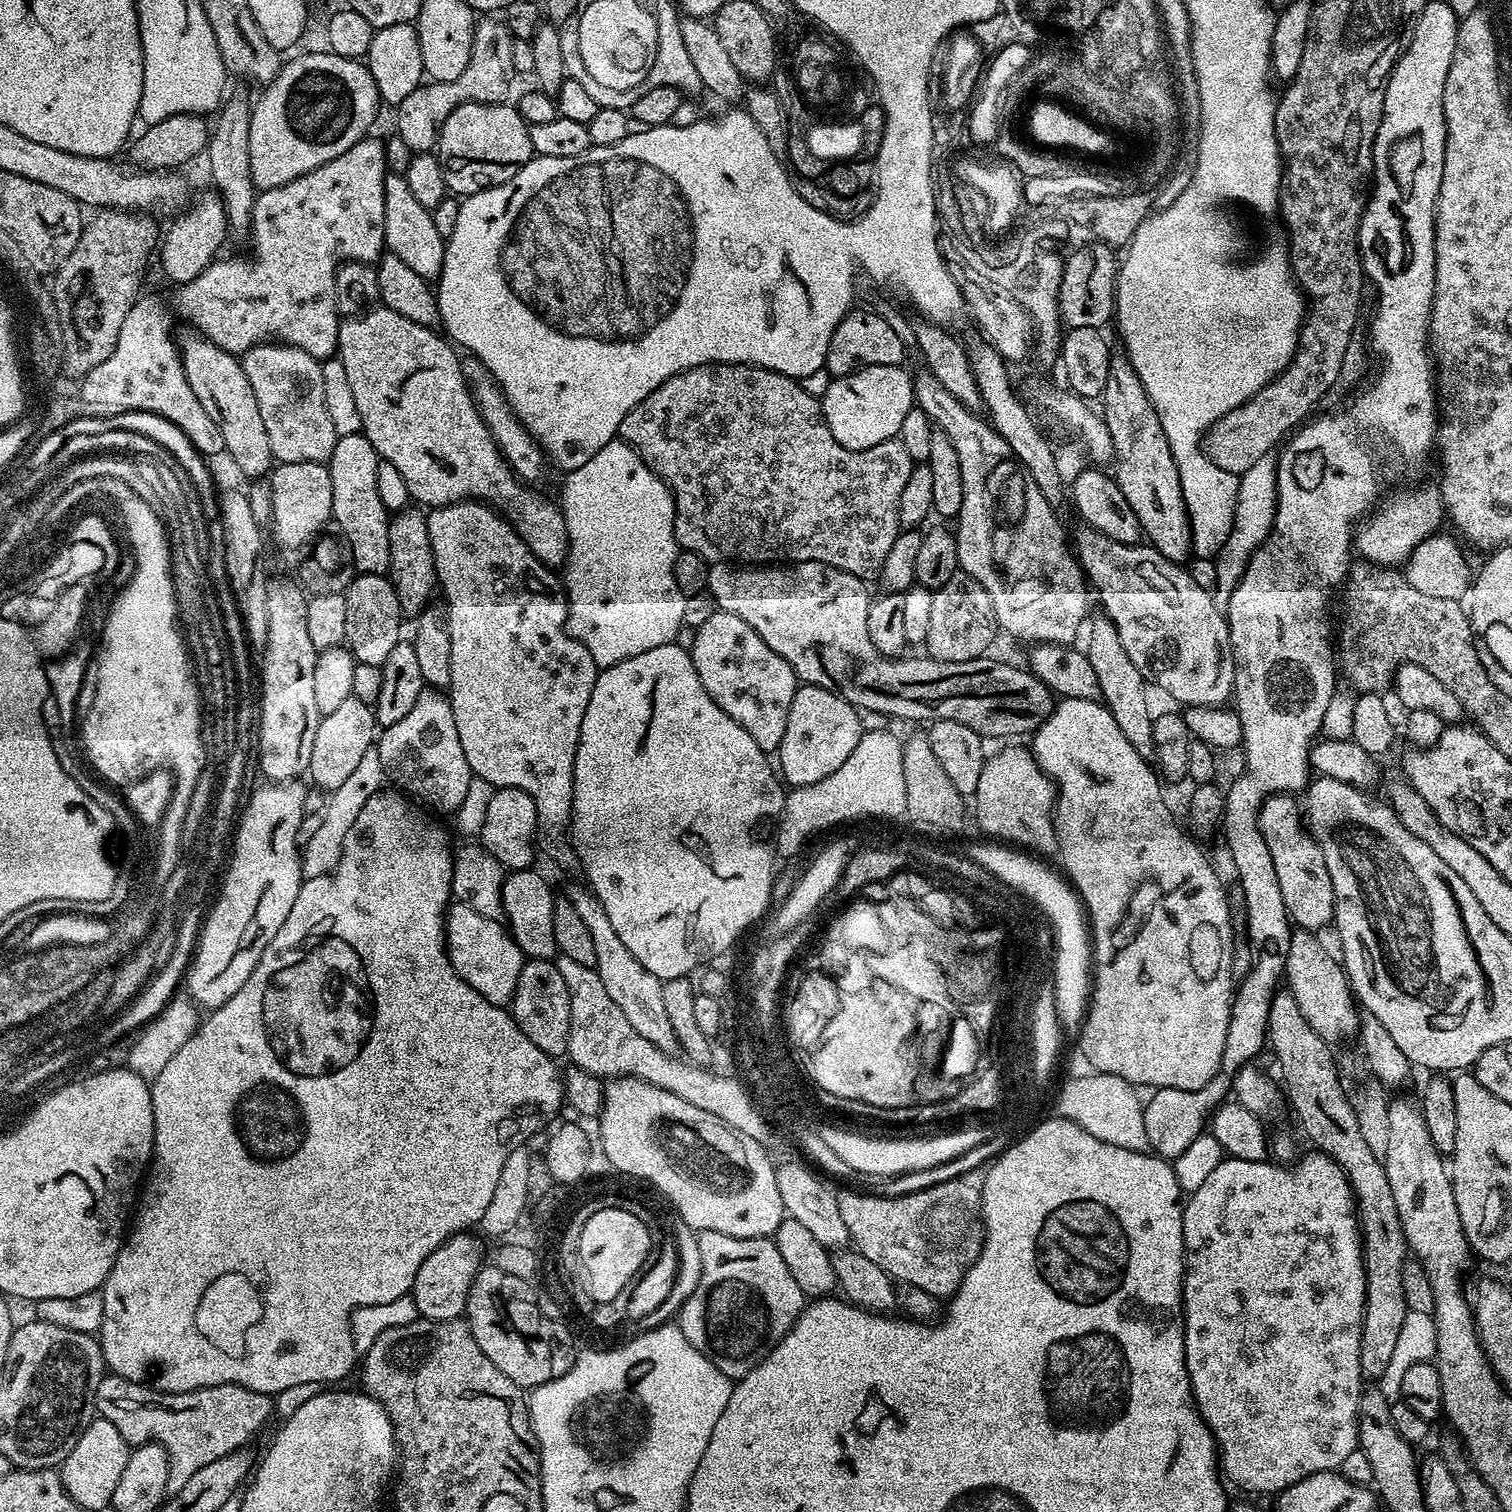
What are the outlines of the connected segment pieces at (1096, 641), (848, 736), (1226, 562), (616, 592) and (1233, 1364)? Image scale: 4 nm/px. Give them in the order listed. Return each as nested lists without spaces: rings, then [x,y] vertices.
[[[1097,614],[1092,620],[1092,625],[1090,624],[1091,620],[1086,628],[1086,636],[1088,632],[1086,655],[1088,664],[1098,678],[1103,703],[1114,718],[1118,730],[1126,734],[1126,742],[1130,742],[1130,746],[1138,750],[1143,760],[1151,761],[1156,755],[1152,726],[1154,712],[1148,709],[1148,692],[1144,689],[1146,687],[1144,676],[1138,670],[1138,666],[1130,662],[1130,654],[1126,654],[1126,650],[1122,647],[1122,638],[1118,638],[1118,630],[1109,616]]]
[[[804,684],[797,687],[794,702],[790,706],[790,718],[786,722],[786,734],[778,749],[778,757],[780,756],[779,775],[785,781],[788,779],[792,788],[801,788],[834,774],[834,770],[838,770],[838,766],[842,766],[842,762],[846,762],[846,758],[850,758],[850,754],[854,754],[854,746],[858,746],[862,735],[860,715],[861,713],[854,705],[839,696],[837,692],[819,688],[816,684]]]
[[[1269,454],[1258,458],[1250,470],[1239,477],[1237,502],[1233,508],[1233,524],[1224,544],[1221,546],[1216,562],[1216,586],[1214,599],[1216,607],[1227,609],[1233,590],[1246,574],[1252,555],[1264,545],[1272,532],[1272,523],[1276,521],[1276,463],[1277,457]]]
[[[620,438],[611,440],[609,444],[602,446],[602,450],[598,450],[598,454],[594,454],[594,458],[590,458],[590,462],[571,469],[565,476],[568,477],[565,478],[564,485],[560,488],[558,509],[563,517],[566,537],[566,563],[562,568],[562,588],[568,601],[568,623],[566,625],[568,631],[572,633],[572,637],[577,642],[586,646],[590,658],[594,658],[597,669],[600,670],[609,668],[611,664],[617,664],[631,656],[642,654],[646,650],[654,650],[663,644],[673,643],[681,624],[684,623],[682,610],[684,609],[685,596],[678,590],[678,582],[674,582],[674,574],[672,573],[678,545],[674,534],[676,503],[672,501],[671,488],[660,477],[652,473],[646,466],[646,462],[642,462],[640,455]]]
[[[1313,1151],[1313,1156],[1299,1157],[1295,1166],[1281,1166],[1276,1162],[1265,1162],[1262,1160],[1233,1160],[1225,1158],[1221,1160],[1214,1170],[1210,1170],[1210,1178],[1198,1186],[1187,1197],[1184,1209],[1184,1361],[1188,1367],[1188,1381],[1192,1383],[1192,1398],[1196,1411],[1203,1418],[1208,1429],[1212,1431],[1212,1437],[1216,1439],[1218,1449],[1218,1464],[1223,1475],[1228,1476],[1240,1488],[1248,1492],[1273,1492],[1279,1494],[1290,1487],[1294,1482],[1306,1478],[1310,1474],[1319,1472],[1330,1472],[1339,1469],[1342,1458],[1350,1454],[1350,1450],[1358,1447],[1358,1417],[1360,1415],[1360,1393],[1362,1391],[1362,1377],[1360,1374],[1360,1343],[1362,1342],[1362,1318],[1366,1306],[1366,1270],[1364,1269],[1364,1249],[1360,1234],[1360,1222],[1358,1209],[1352,1195],[1352,1188],[1348,1185],[1348,1177],[1332,1157],[1323,1152]]]

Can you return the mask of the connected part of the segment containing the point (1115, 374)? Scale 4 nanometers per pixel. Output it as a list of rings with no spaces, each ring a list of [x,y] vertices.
[[[1113,351],[1110,358],[1110,378],[1106,382],[1106,390],[1102,397],[1103,404],[1102,417],[1110,432],[1110,441],[1113,442],[1116,485],[1122,490],[1126,502],[1130,502],[1130,510],[1134,510],[1140,523],[1141,533],[1146,537],[1147,543],[1151,547],[1157,548],[1172,563],[1183,565],[1189,559],[1193,549],[1187,506],[1183,500],[1182,482],[1179,481],[1179,468],[1173,454],[1171,454],[1166,434],[1163,433],[1162,422],[1158,418],[1158,410],[1150,402],[1134,366],[1123,351]]]

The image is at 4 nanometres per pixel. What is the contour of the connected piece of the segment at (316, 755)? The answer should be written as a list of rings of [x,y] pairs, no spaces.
[[[356,696],[346,698],[342,706],[337,706],[332,713],[321,716],[320,725],[314,734],[314,750],[310,750],[310,762],[307,775],[312,776],[312,784],[320,790],[335,790],[346,782],[346,777],[358,766],[362,754],[373,747],[374,732],[377,727],[373,709]]]

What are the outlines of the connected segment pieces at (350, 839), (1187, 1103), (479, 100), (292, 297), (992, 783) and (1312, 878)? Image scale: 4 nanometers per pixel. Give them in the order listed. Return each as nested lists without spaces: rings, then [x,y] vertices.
[[[381,790],[381,791],[378,791],[378,792],[376,792],[376,793],[375,793],[375,794],[374,794],[374,795],[372,795],[372,796],[371,796],[371,797],[370,797],[370,798],[369,798],[369,800],[366,800],[366,801],[364,801],[364,805],[363,805],[363,806],[362,806],[362,810],[358,810],[358,818],[354,818],[354,822],[353,822],[353,823],[352,823],[352,825],[350,825],[350,827],[349,827],[349,828],[348,828],[348,837],[347,837],[347,838],[346,838],[346,842],[345,842],[345,843],[344,843],[344,853],[343,853],[343,854],[342,854],[342,858],[341,858],[341,859],[340,859],[340,860],[338,860],[338,861],[337,861],[337,862],[336,862],[336,866],[335,866],[335,868],[333,868],[333,869],[332,869],[332,871],[331,871],[331,872],[329,872],[329,873],[328,873],[328,875],[326,875],[326,876],[314,876],[314,877],[311,877],[311,878],[308,878],[308,879],[305,879],[305,880],[304,880],[304,881],[303,881],[303,883],[301,883],[301,885],[300,885],[300,893],[299,893],[299,894],[298,894],[298,898],[294,898],[294,906],[290,906],[290,914],[286,914],[286,922],[282,922],[282,930],[278,930],[278,934],[274,934],[274,938],[273,938],[273,939],[272,939],[272,941],[271,941],[271,942],[270,942],[270,946],[266,946],[266,950],[265,950],[265,951],[264,951],[264,953],[263,953],[263,954],[262,954],[262,958],[261,958],[261,959],[260,959],[260,965],[259,965],[259,966],[258,966],[258,967],[256,967],[256,968],[255,968],[255,969],[254,969],[254,971],[253,971],[253,972],[252,972],[252,973],[251,973],[251,974],[250,974],[250,978],[246,978],[246,982],[245,982],[245,983],[244,983],[244,985],[243,985],[243,986],[242,986],[242,990],[238,990],[238,994],[234,994],[234,995],[233,995],[233,996],[231,996],[231,998],[230,998],[230,999],[228,999],[228,1001],[227,1001],[227,1002],[226,1002],[226,1003],[225,1003],[225,1004],[224,1004],[224,1005],[223,1005],[223,1006],[222,1006],[222,1007],[220,1007],[220,1008],[214,1008],[214,1009],[211,1009],[211,1011],[209,1011],[209,1012],[208,1012],[208,1013],[207,1013],[207,1016],[208,1016],[208,1021],[206,1021],[206,1022],[205,1022],[205,1024],[204,1024],[204,1021],[203,1021],[203,1023],[201,1023],[201,1024],[200,1024],[200,1025],[199,1025],[199,1027],[197,1027],[197,1029],[196,1029],[196,1032],[195,1032],[195,1034],[193,1034],[193,1036],[192,1036],[192,1037],[190,1037],[190,1039],[188,1039],[188,1041],[187,1041],[187,1042],[186,1042],[186,1046],[182,1046],[182,1050],[178,1050],[178,1054],[174,1054],[174,1058],[170,1058],[170,1062],[169,1062],[169,1064],[168,1064],[168,1065],[166,1065],[166,1067],[164,1067],[164,1068],[163,1068],[163,1070],[162,1070],[162,1074],[158,1074],[158,1078],[157,1078],[157,1079],[156,1079],[156,1080],[154,1080],[154,1081],[151,1081],[151,1084],[150,1084],[150,1087],[151,1087],[151,1089],[152,1089],[152,1109],[153,1109],[153,1110],[154,1110],[154,1122],[155,1122],[155,1123],[156,1123],[156,1143],[155,1143],[155,1145],[154,1145],[154,1159],[153,1159],[153,1160],[152,1160],[152,1161],[151,1161],[151,1164],[150,1164],[150,1171],[149,1171],[149,1172],[148,1172],[148,1173],[147,1173],[147,1176],[146,1176],[146,1183],[145,1183],[145,1184],[144,1184],[144,1185],[143,1185],[143,1188],[142,1188],[142,1195],[141,1195],[141,1196],[140,1196],[140,1197],[139,1197],[139,1200],[138,1200],[138,1207],[137,1207],[137,1208],[136,1208],[136,1209],[135,1209],[135,1212],[134,1212],[134,1223],[133,1223],[133,1224],[132,1224],[132,1225],[131,1225],[131,1228],[130,1228],[130,1231],[129,1231],[129,1232],[128,1232],[128,1233],[127,1233],[127,1236],[126,1236],[126,1239],[125,1239],[125,1240],[124,1240],[124,1241],[123,1241],[123,1243],[121,1243],[121,1245],[120,1245],[120,1252],[119,1252],[119,1253],[118,1253],[118,1255],[116,1255],[116,1261],[114,1261],[114,1262],[113,1262],[113,1264],[112,1264],[112,1268],[111,1268],[111,1270],[110,1270],[110,1271],[109,1271],[109,1272],[108,1272],[108,1276],[107,1276],[107,1278],[105,1278],[105,1279],[104,1279],[104,1282],[103,1282],[103,1285],[102,1285],[102,1291],[103,1291],[103,1294],[104,1294],[104,1317],[103,1317],[103,1318],[102,1318],[102,1326],[101,1326],[101,1327],[100,1327],[100,1330],[99,1330],[99,1333],[98,1333],[98,1343],[99,1343],[99,1345],[100,1345],[100,1350],[101,1350],[101,1353],[102,1353],[102,1355],[103,1355],[103,1357],[104,1357],[104,1362],[105,1362],[105,1365],[107,1365],[107,1367],[108,1367],[108,1368],[109,1368],[109,1369],[111,1369],[111,1371],[112,1371],[112,1372],[113,1372],[113,1373],[115,1373],[115,1375],[117,1375],[117,1376],[124,1376],[124,1377],[125,1377],[125,1378],[127,1378],[127,1380],[134,1380],[134,1381],[137,1381],[137,1382],[140,1382],[140,1381],[143,1381],[143,1380],[145,1380],[145,1381],[148,1381],[148,1380],[153,1380],[153,1382],[154,1382],[154,1383],[156,1383],[156,1384],[153,1384],[153,1385],[155,1385],[155,1387],[156,1387],[156,1388],[157,1388],[157,1389],[159,1389],[159,1391],[161,1391],[161,1392],[163,1392],[163,1393],[165,1393],[165,1394],[171,1394],[171,1392],[185,1392],[185,1394],[191,1394],[191,1393],[193,1393],[193,1392],[198,1392],[198,1391],[200,1391],[200,1389],[201,1389],[201,1388],[209,1388],[209,1387],[210,1387],[210,1386],[218,1386],[218,1385],[219,1385],[219,1384],[241,1384],[241,1385],[242,1385],[242,1386],[246,1386],[246,1387],[247,1387],[247,1388],[249,1388],[249,1389],[250,1389],[250,1390],[254,1390],[254,1391],[255,1391],[255,1392],[267,1392],[267,1393],[269,1393],[269,1394],[275,1394],[275,1393],[278,1393],[278,1392],[281,1392],[281,1391],[282,1391],[282,1390],[286,1390],[286,1389],[287,1389],[287,1388],[289,1388],[289,1387],[290,1387],[290,1386],[302,1386],[302,1382],[310,1382],[310,1383],[311,1383],[311,1384],[312,1384],[312,1385],[313,1385],[313,1386],[332,1386],[332,1385],[335,1385],[335,1384],[332,1384],[332,1383],[334,1383],[334,1382],[335,1382],[335,1380],[340,1380],[340,1379],[342,1379],[342,1378],[343,1378],[343,1376],[344,1376],[344,1375],[346,1375],[346,1374],[347,1374],[347,1372],[348,1372],[348,1371],[350,1371],[350,1370],[351,1370],[351,1368],[352,1368],[352,1367],[354,1367],[354,1366],[355,1366],[355,1364],[356,1364],[356,1367],[357,1367],[357,1364],[358,1364],[358,1353],[357,1353],[357,1350],[356,1350],[356,1343],[355,1343],[355,1342],[353,1342],[353,1341],[352,1341],[352,1314],[353,1314],[353,1312],[355,1312],[355,1311],[356,1311],[356,1309],[358,1309],[358,1308],[361,1308],[361,1307],[362,1307],[362,1306],[374,1306],[374,1305],[375,1305],[375,1304],[381,1304],[381,1303],[382,1303],[382,1302],[394,1302],[394,1298],[402,1298],[402,1297],[403,1297],[403,1296],[406,1296],[406,1295],[409,1295],[409,1293],[411,1293],[411,1290],[412,1290],[412,1283],[413,1283],[413,1282],[414,1282],[414,1278],[415,1278],[415,1277],[416,1277],[416,1275],[417,1275],[417,1274],[418,1274],[418,1270],[419,1270],[419,1269],[420,1269],[420,1267],[421,1267],[421,1266],[422,1266],[422,1262],[426,1262],[426,1258],[430,1258],[430,1254],[434,1254],[434,1250],[438,1250],[438,1249],[439,1249],[439,1248],[440,1248],[440,1247],[442,1247],[442,1245],[444,1245],[444,1244],[445,1244],[445,1243],[446,1243],[446,1242],[447,1242],[447,1240],[449,1240],[449,1238],[450,1238],[450,1237],[451,1237],[451,1236],[459,1236],[459,1235],[461,1235],[461,1234],[464,1234],[464,1233],[467,1233],[467,1232],[468,1232],[468,1231],[469,1231],[469,1229],[471,1229],[471,1228],[468,1228],[468,1227],[470,1227],[470,1226],[471,1226],[471,1224],[473,1224],[473,1226],[476,1226],[476,1225],[479,1225],[479,1222],[480,1222],[480,1220],[481,1220],[481,1219],[482,1219],[482,1218],[483,1218],[483,1217],[484,1217],[484,1215],[485,1215],[485,1214],[486,1214],[486,1206],[490,1206],[490,1198],[494,1198],[494,1186],[498,1186],[498,1174],[502,1174],[502,1166],[506,1166],[506,1158],[510,1158],[510,1154],[511,1154],[511,1153],[512,1153],[512,1151],[513,1151],[513,1150],[515,1150],[515,1149],[516,1149],[516,1148],[518,1148],[518,1147],[521,1147],[521,1146],[524,1146],[524,1145],[527,1145],[527,1144],[528,1144],[528,1143],[529,1143],[529,1142],[528,1142],[528,1141],[527,1141],[527,1140],[528,1140],[528,1139],[530,1139],[530,1138],[531,1138],[531,1136],[532,1136],[532,1135],[534,1135],[534,1134],[535,1134],[535,1132],[536,1132],[536,1131],[538,1131],[538,1130],[539,1130],[539,1128],[540,1128],[540,1111],[542,1111],[542,1110],[543,1110],[543,1108],[544,1108],[544,1112],[545,1112],[545,1114],[546,1114],[546,1115],[548,1115],[548,1116],[552,1116],[552,1115],[554,1115],[554,1114],[555,1114],[555,1112],[556,1112],[556,1111],[558,1111],[558,1110],[559,1110],[559,1108],[560,1108],[560,1104],[561,1104],[561,1108],[562,1108],[562,1105],[563,1105],[563,1104],[564,1104],[564,1103],[565,1103],[565,1098],[564,1098],[564,1085],[563,1085],[563,1083],[562,1083],[562,1080],[561,1080],[561,1077],[560,1077],[560,1076],[559,1076],[559,1075],[558,1075],[558,1068],[557,1068],[557,1072],[556,1072],[556,1068],[555,1068],[555,1066],[554,1066],[554,1065],[552,1065],[552,1064],[555,1064],[555,1063],[554,1063],[554,1060],[553,1060],[553,1057],[550,1057],[550,1056],[547,1056],[547,1055],[546,1055],[546,1053],[545,1053],[545,1052],[543,1052],[543,1051],[542,1051],[542,1050],[538,1050],[538,1046],[534,1046],[534,1042],[530,1042],[530,1038],[526,1038],[526,1034],[522,1034],[522,1030],[521,1030],[521,1029],[520,1029],[520,1027],[519,1027],[519,1026],[518,1026],[518,1025],[517,1025],[517,1024],[516,1024],[516,1022],[515,1022],[515,1020],[513,1020],[513,1019],[512,1019],[512,1017],[511,1017],[511,1015],[509,1015],[509,1013],[508,1013],[508,1012],[507,1012],[507,1011],[505,1011],[505,1009],[504,1009],[504,1008],[503,1008],[503,1007],[501,1007],[501,1005],[499,1005],[499,1004],[492,1004],[492,1003],[491,1003],[491,1002],[490,1002],[490,1001],[488,1001],[488,1000],[487,1000],[487,999],[486,999],[486,998],[482,998],[482,994],[478,994],[478,990],[474,990],[474,986],[470,986],[470,985],[469,985],[469,984],[467,984],[467,982],[466,982],[466,981],[464,981],[464,980],[463,980],[463,978],[462,978],[462,977],[461,977],[461,976],[460,976],[460,975],[459,975],[459,974],[458,974],[458,973],[457,973],[457,972],[456,972],[456,971],[455,971],[455,970],[454,970],[454,966],[453,966],[453,965],[452,965],[452,959],[450,959],[450,958],[449,958],[449,957],[448,957],[448,945],[447,945],[447,943],[446,943],[446,913],[447,913],[447,911],[448,911],[448,909],[449,909],[449,907],[450,907],[450,901],[451,901],[451,900],[452,900],[452,899],[453,899],[453,895],[452,895],[452,862],[453,862],[453,859],[454,859],[454,848],[453,848],[453,846],[452,846],[452,847],[451,847],[451,846],[450,846],[450,845],[448,845],[448,836],[447,836],[447,834],[446,834],[446,833],[444,833],[444,832],[443,832],[443,830],[442,830],[442,829],[440,829],[440,828],[439,828],[439,826],[438,826],[438,825],[436,825],[436,824],[431,824],[431,822],[430,822],[430,821],[428,821],[428,820],[427,820],[427,818],[426,818],[426,817],[424,817],[424,816],[423,816],[423,814],[422,814],[422,813],[420,813],[420,812],[419,812],[419,810],[420,810],[420,811],[421,811],[421,809],[420,809],[420,808],[419,808],[419,807],[417,807],[417,805],[416,805],[416,804],[415,804],[415,803],[413,803],[413,801],[412,801],[412,800],[411,800],[411,799],[408,799],[408,798],[405,798],[405,797],[404,797],[404,796],[403,796],[403,795],[400,795],[400,794],[397,794],[397,793],[396,793],[396,792],[395,792],[395,791],[392,791],[392,792],[393,792],[393,793],[392,793],[392,792],[388,792],[388,791],[389,791],[389,790]]]
[[[1217,1074],[1198,1091],[1178,1090],[1177,1088],[1160,1088],[1145,1103],[1143,1125],[1146,1129],[1148,1145],[1151,1151],[1161,1159],[1174,1160],[1186,1149],[1193,1147],[1195,1140],[1211,1112],[1227,1099],[1227,1092],[1232,1088],[1231,1079],[1224,1074]]]
[[[496,18],[481,19],[476,25],[472,57],[466,70],[462,70],[462,74],[458,74],[458,78],[450,82],[424,82],[414,90],[414,94],[406,94],[406,98],[402,98],[402,102],[395,109],[395,135],[400,136],[402,142],[406,142],[412,153],[428,154],[437,147],[440,125],[446,122],[448,115],[458,106],[505,103],[509,99],[508,91],[512,88],[512,76],[516,72],[513,43],[514,37],[504,22],[499,19],[496,21]]]
[[[372,139],[360,140],[328,164],[257,195],[250,225],[253,264],[217,258],[202,274],[175,289],[181,310],[192,319],[201,337],[233,354],[243,354],[261,342],[273,340],[289,348],[301,348],[321,362],[337,355],[342,323],[342,316],[336,313],[338,261],[372,266],[386,252],[384,179],[390,175],[388,155],[384,153],[385,141]]]
[[[1027,747],[1004,748],[993,756],[991,753],[984,761],[984,769],[978,778],[974,797],[974,820],[975,823],[976,820],[980,823],[982,831],[989,832],[989,837],[1023,846],[1036,854],[1055,853],[1054,805],[1057,795],[1057,785],[1051,776],[1041,770],[1040,763]]]
[[[1273,793],[1265,797],[1258,808],[1259,826],[1270,849],[1270,856],[1277,871],[1278,884],[1282,889],[1290,918],[1301,929],[1318,932],[1335,917],[1336,895],[1326,858],[1321,846],[1306,827],[1302,810],[1291,793]]]

